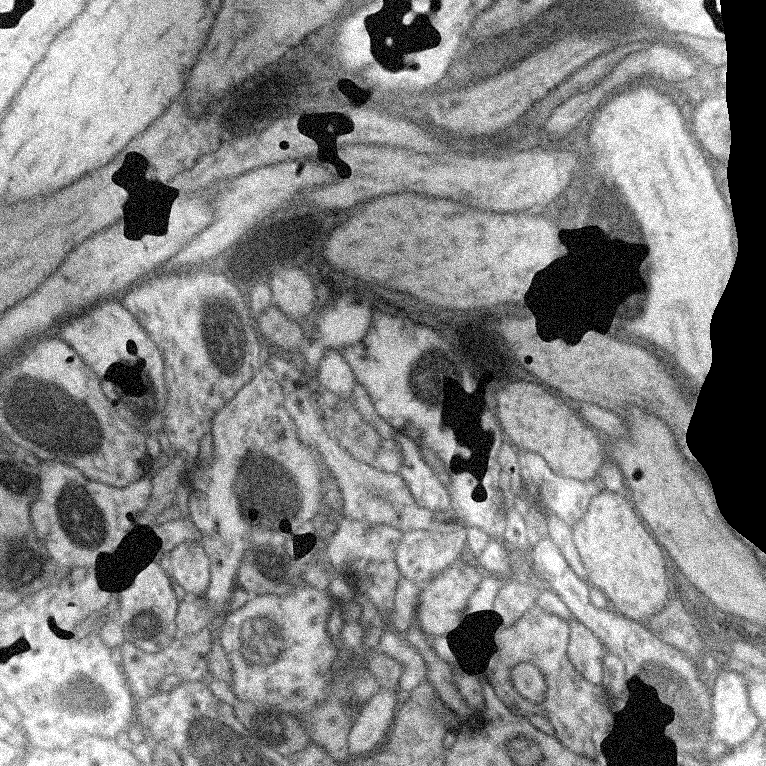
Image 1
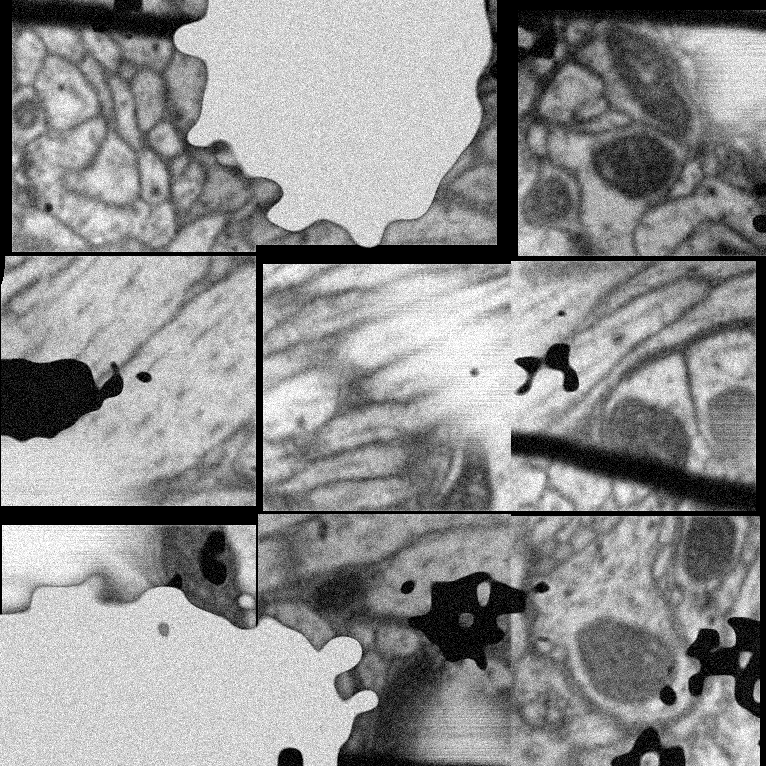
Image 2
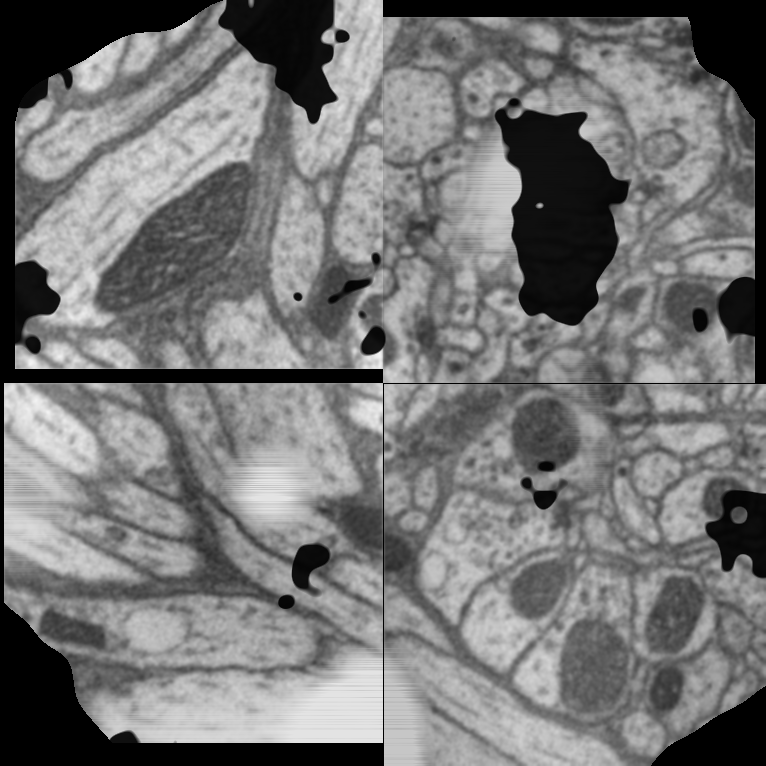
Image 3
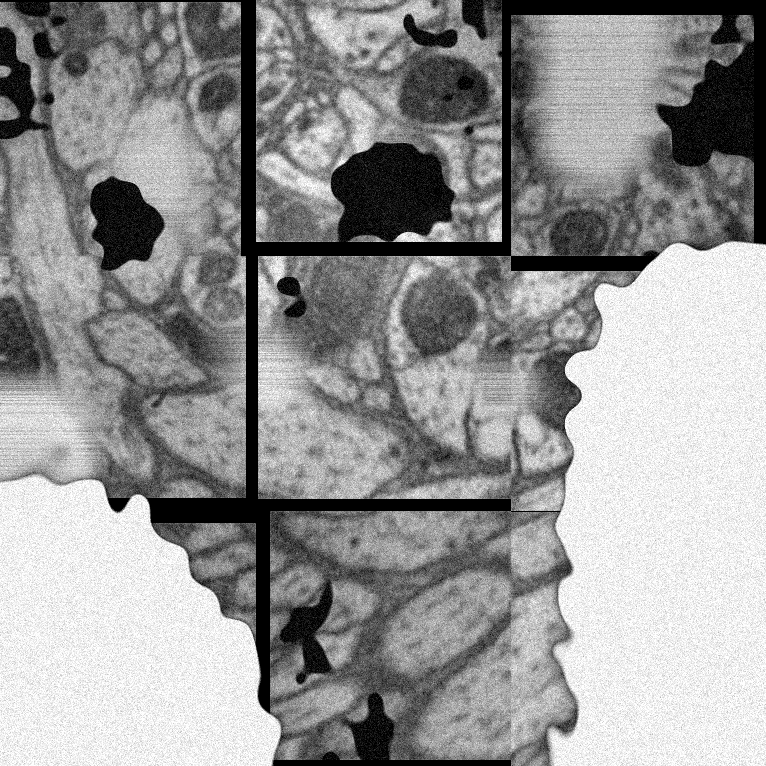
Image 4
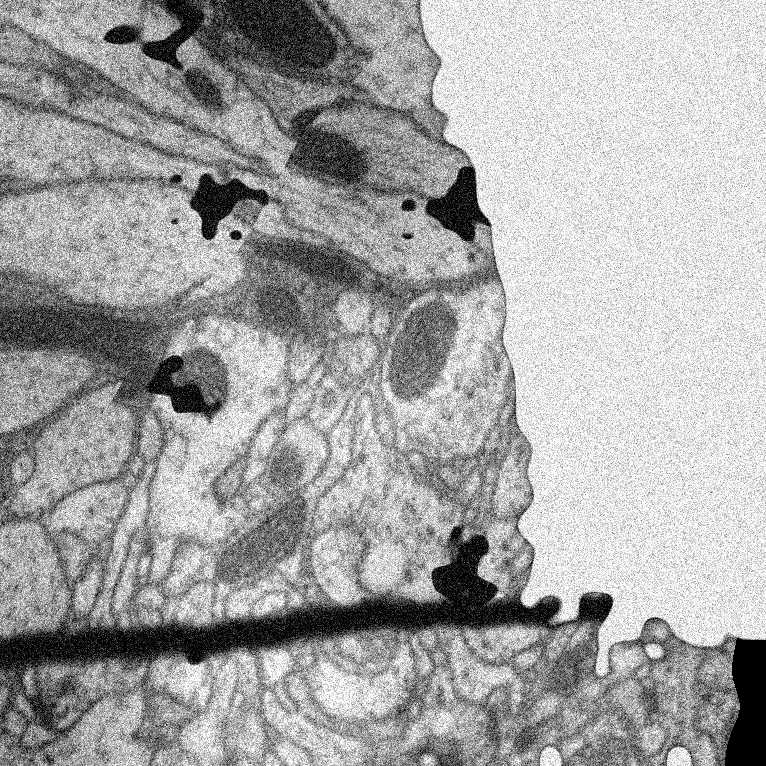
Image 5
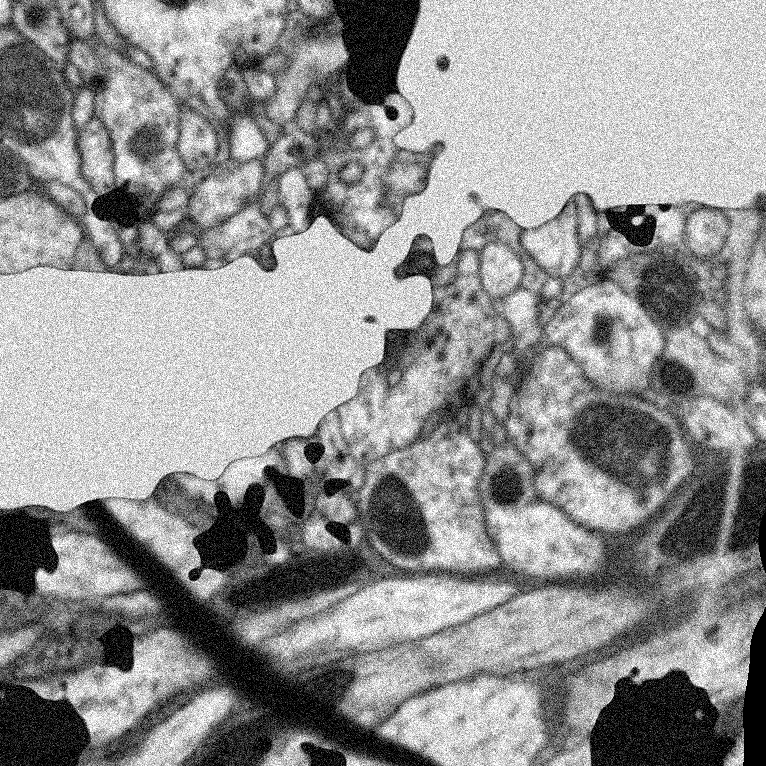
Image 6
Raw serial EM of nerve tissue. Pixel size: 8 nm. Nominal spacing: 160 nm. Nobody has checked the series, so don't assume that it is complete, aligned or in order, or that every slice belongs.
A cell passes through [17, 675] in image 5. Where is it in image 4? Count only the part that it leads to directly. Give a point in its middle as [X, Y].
[209, 25]

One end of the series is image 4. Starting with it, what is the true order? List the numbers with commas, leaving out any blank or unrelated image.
4, 2, 3, 1, 6, 5

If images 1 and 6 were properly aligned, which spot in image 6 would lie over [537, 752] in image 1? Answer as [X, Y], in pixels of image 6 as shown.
[184, 45]

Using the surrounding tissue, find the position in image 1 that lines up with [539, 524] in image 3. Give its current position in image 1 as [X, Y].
[198, 443]

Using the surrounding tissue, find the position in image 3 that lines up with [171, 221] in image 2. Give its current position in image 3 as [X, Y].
[552, 73]

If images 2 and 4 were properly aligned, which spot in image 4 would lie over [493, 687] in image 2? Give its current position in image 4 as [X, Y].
[213, 314]

